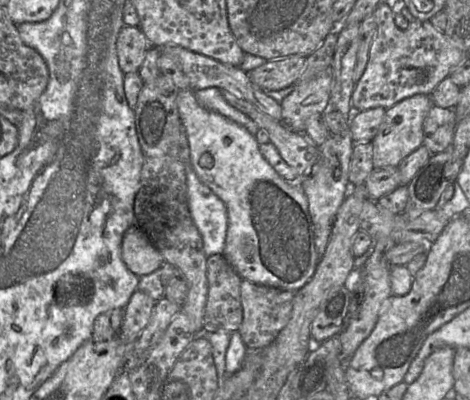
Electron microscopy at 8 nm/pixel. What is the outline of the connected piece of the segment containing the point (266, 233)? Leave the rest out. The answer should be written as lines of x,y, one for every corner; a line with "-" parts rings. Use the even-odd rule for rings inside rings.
184,89
180,90
177,95
177,107
180,120
188,139
190,149
190,162
201,182
208,186
215,195
224,203
228,216
228,229
225,241
224,257
232,268
237,272
241,279
248,280
258,285
264,285
283,290
296,292
304,287
312,278
318,265
320,257
317,254
314,241
314,223
309,213
308,199
303,192
299,182
290,182
282,178
272,166
265,160
259,151
259,144
257,143
253,134
246,128
230,120
229,118
202,107
196,100
194,90

